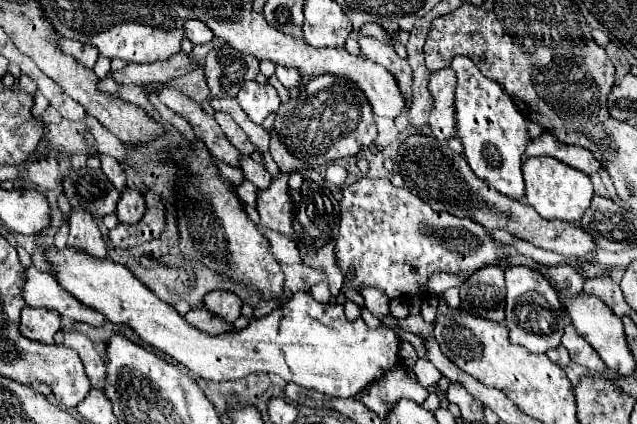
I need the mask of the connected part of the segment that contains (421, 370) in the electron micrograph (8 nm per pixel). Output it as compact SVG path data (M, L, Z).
M419 359L413 367L413 373L417 377L417 381L423 385L423 387L431 387L431 383L437 383L441 379L441 373L425 359Z

